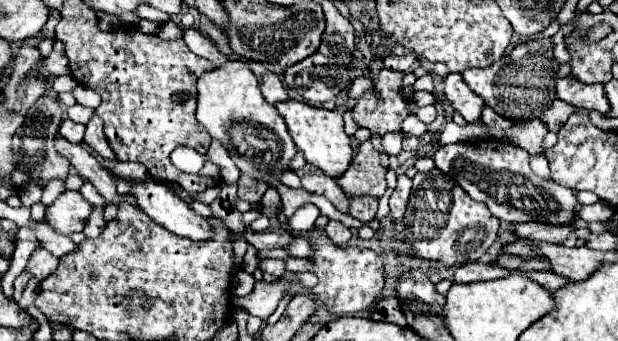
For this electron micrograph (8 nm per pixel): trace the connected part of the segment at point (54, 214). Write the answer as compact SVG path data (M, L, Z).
M63 191L63 195L47 209L45 221L63 235L73 231L83 231L89 215L93 213L93 205L79 191Z

